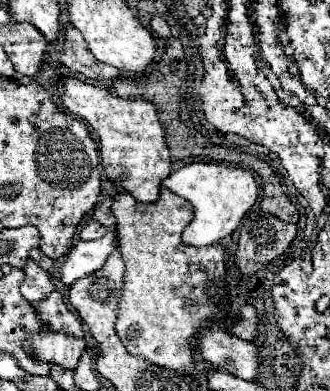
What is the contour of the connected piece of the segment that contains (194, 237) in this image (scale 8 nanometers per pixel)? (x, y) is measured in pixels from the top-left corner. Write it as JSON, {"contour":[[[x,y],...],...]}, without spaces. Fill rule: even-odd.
{"contour":[[[204,162],[186,164],[180,170],[172,172],[162,182],[162,186],[166,186],[178,196],[184,196],[194,206],[194,218],[182,234],[184,244],[192,246],[210,246],[230,236],[258,198],[258,184],[248,170],[222,164],[204,164]]]}

